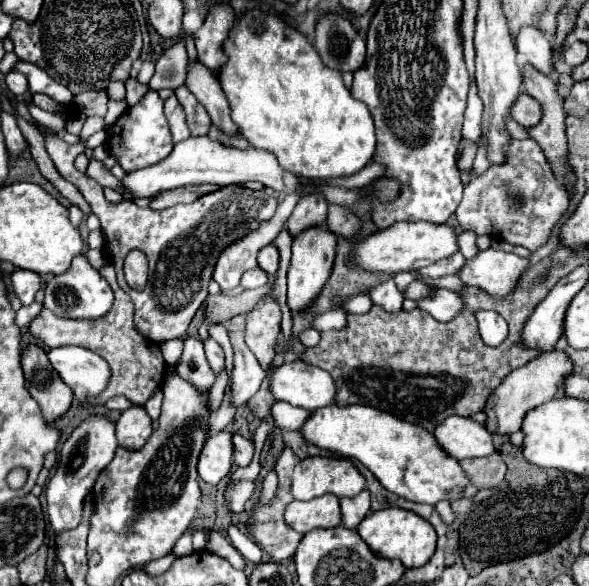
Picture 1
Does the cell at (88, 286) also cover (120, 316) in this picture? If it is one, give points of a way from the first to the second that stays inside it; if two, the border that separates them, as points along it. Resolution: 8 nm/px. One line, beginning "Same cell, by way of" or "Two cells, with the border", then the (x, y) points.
Two cells, with the border (43, 307), (51, 310), (56, 316), (67, 319), (100, 319), (102, 316), (108, 315), (114, 303), (114, 293), (99, 271)

